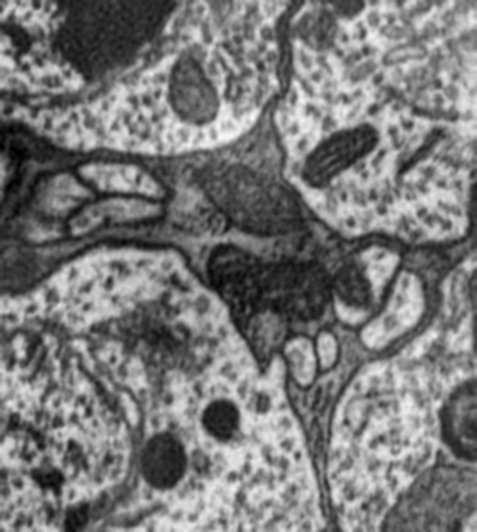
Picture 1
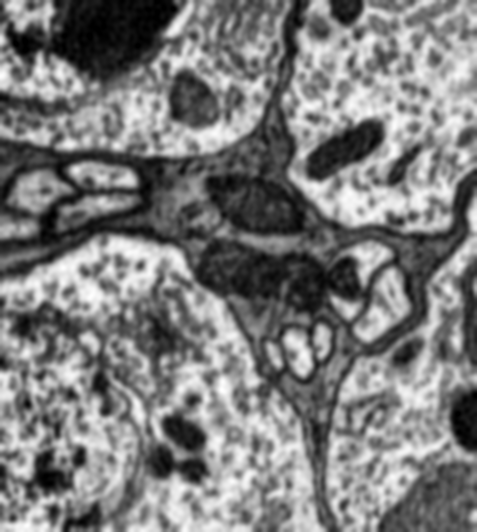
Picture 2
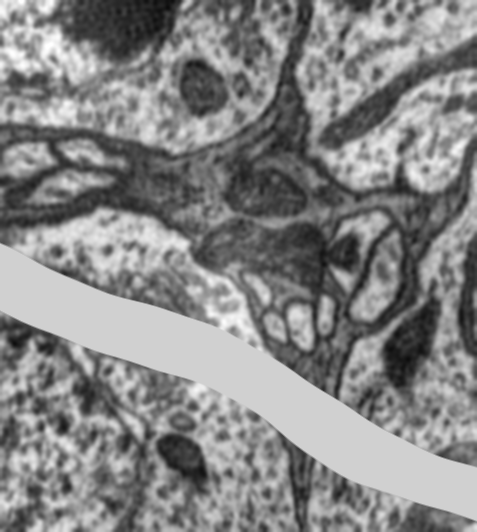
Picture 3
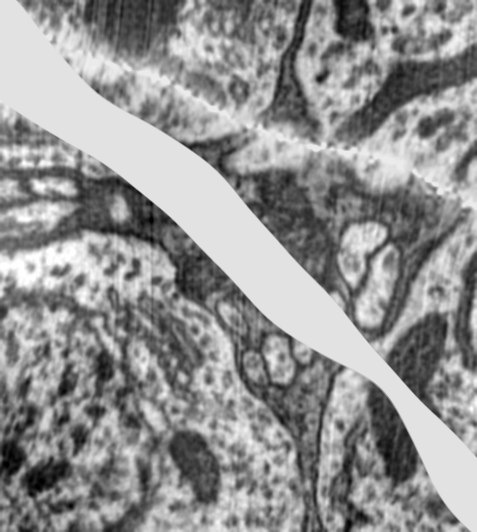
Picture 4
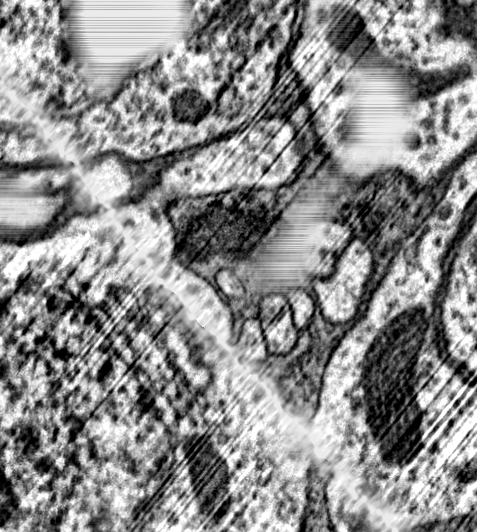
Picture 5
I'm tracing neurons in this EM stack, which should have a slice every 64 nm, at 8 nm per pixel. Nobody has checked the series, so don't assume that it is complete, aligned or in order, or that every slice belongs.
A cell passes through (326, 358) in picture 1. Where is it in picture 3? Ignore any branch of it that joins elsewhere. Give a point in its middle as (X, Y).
(326, 307)

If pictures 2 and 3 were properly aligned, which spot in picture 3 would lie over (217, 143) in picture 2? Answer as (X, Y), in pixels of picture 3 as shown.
(222, 130)

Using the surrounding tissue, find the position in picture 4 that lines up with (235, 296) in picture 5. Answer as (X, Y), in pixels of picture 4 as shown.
(233, 325)

